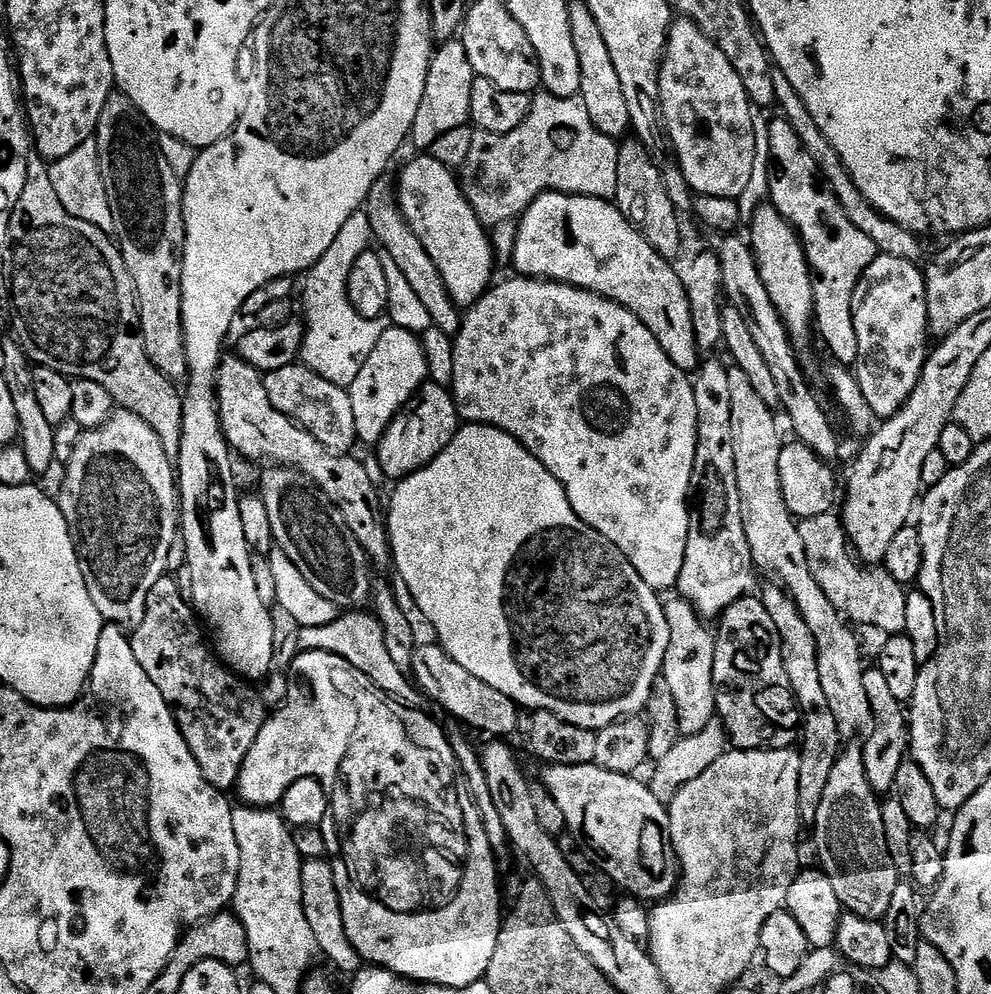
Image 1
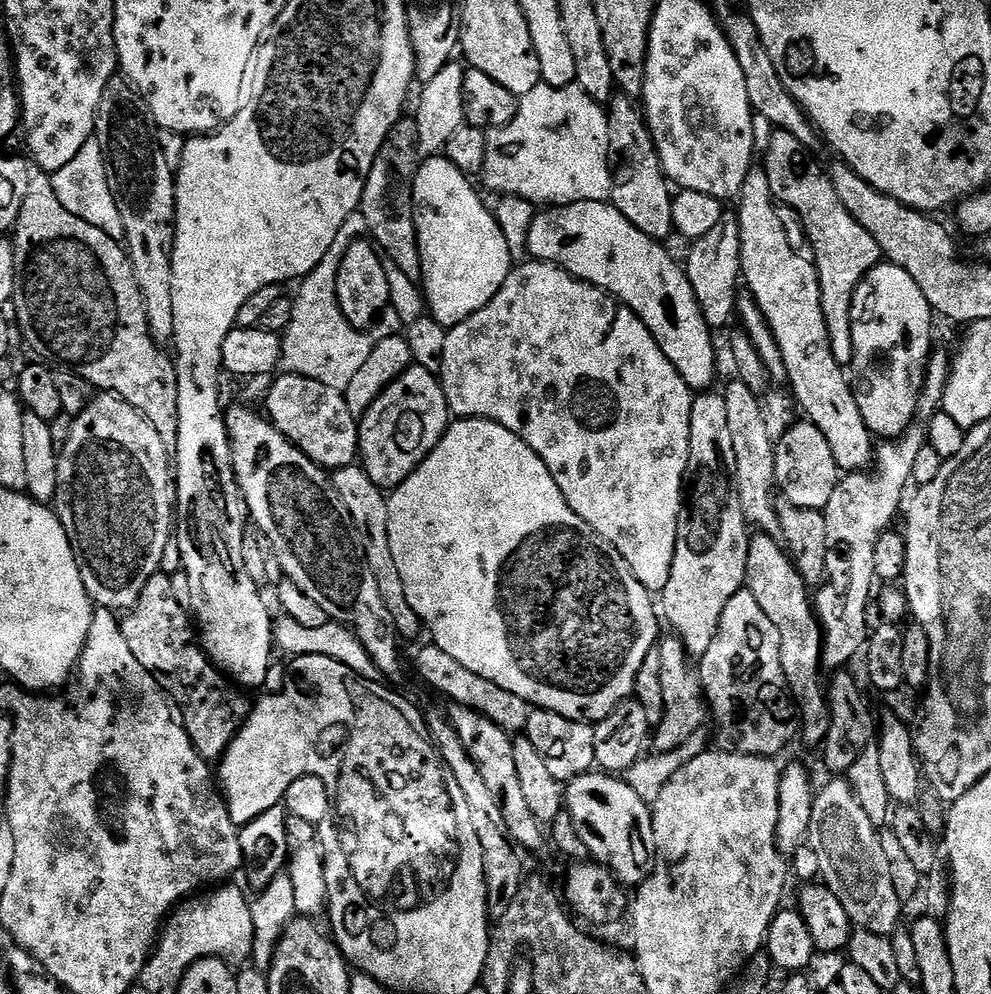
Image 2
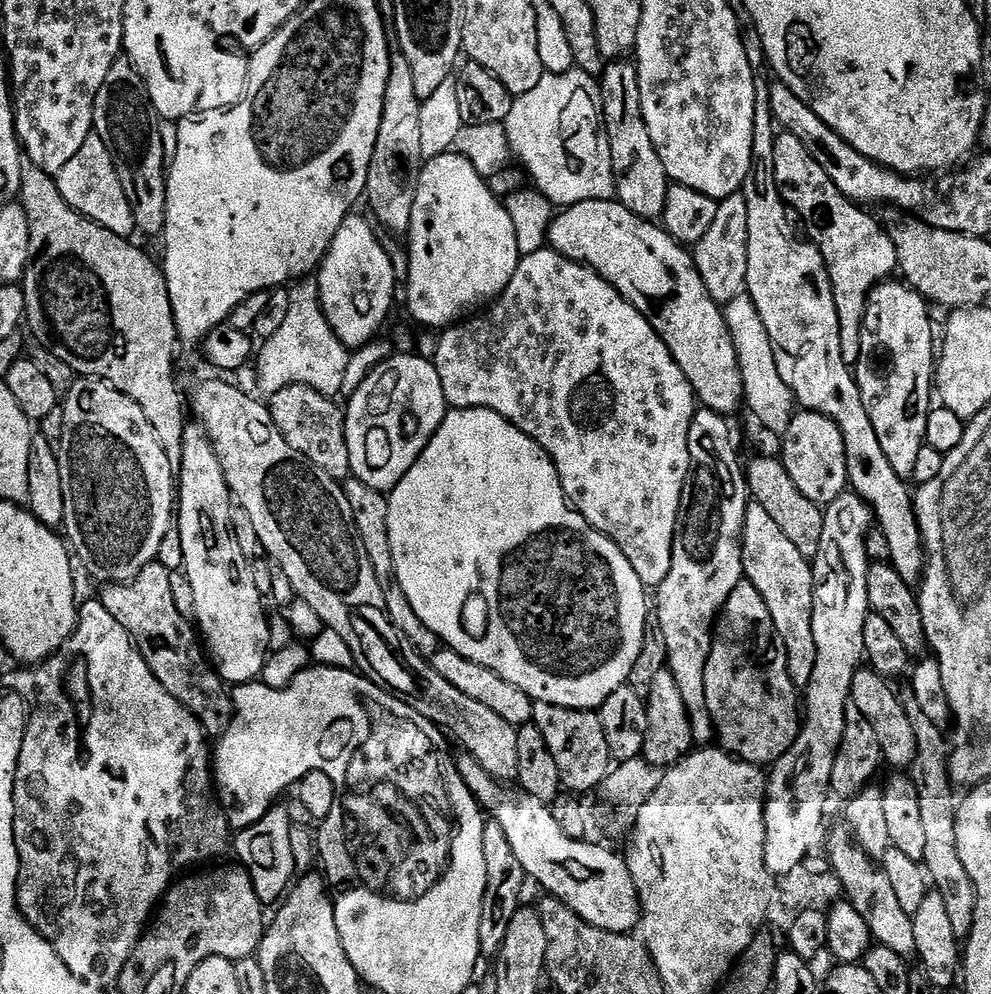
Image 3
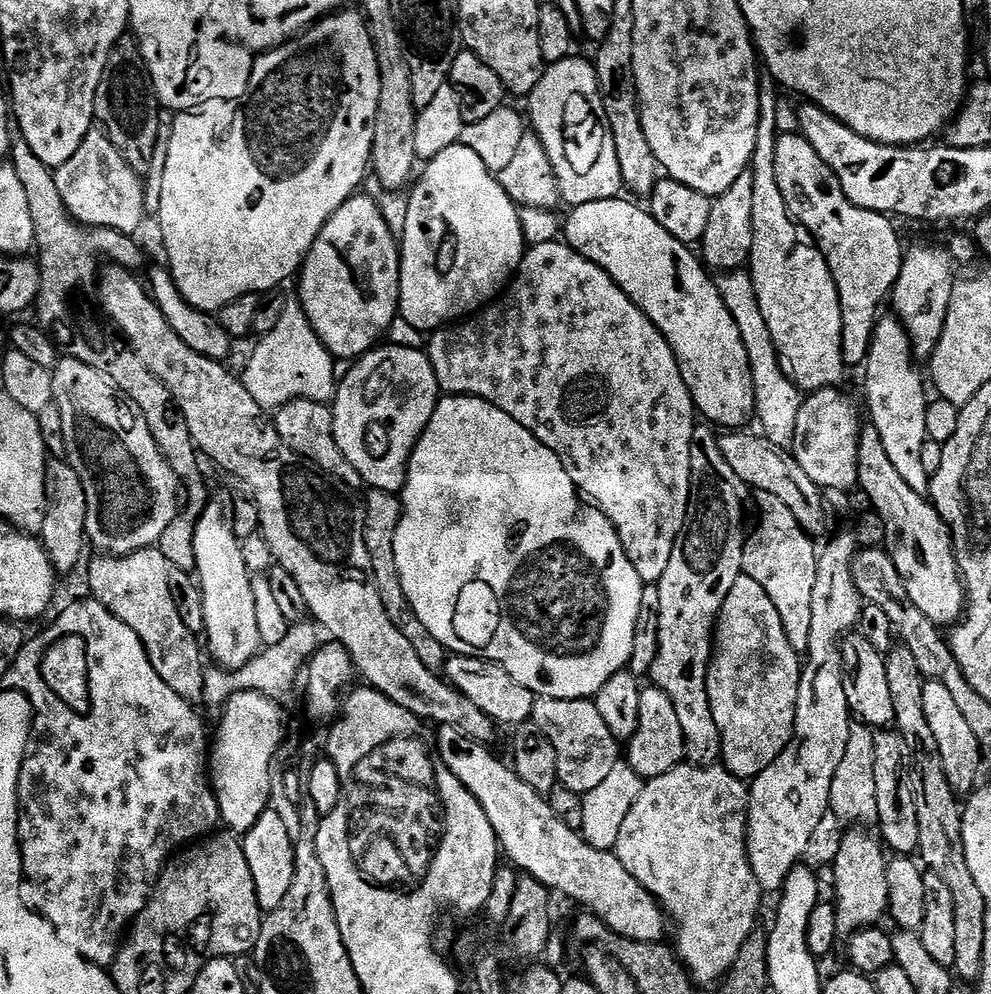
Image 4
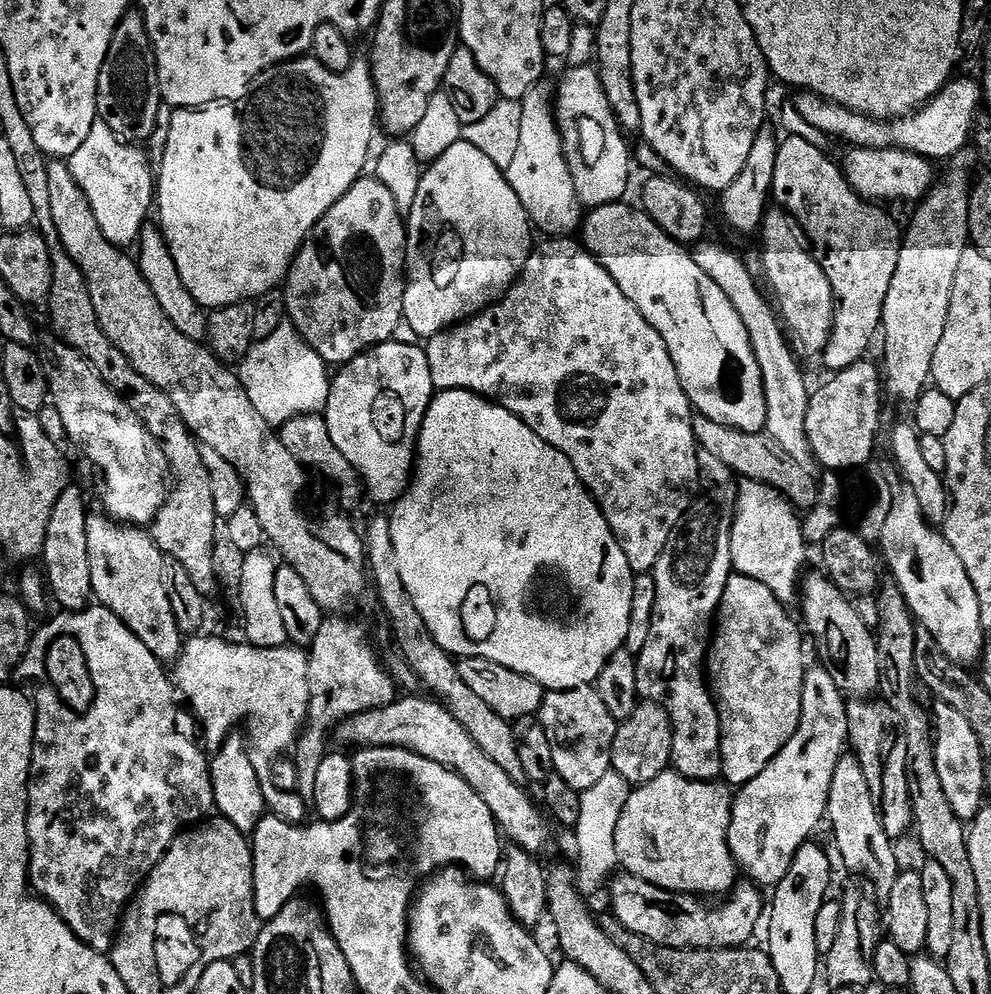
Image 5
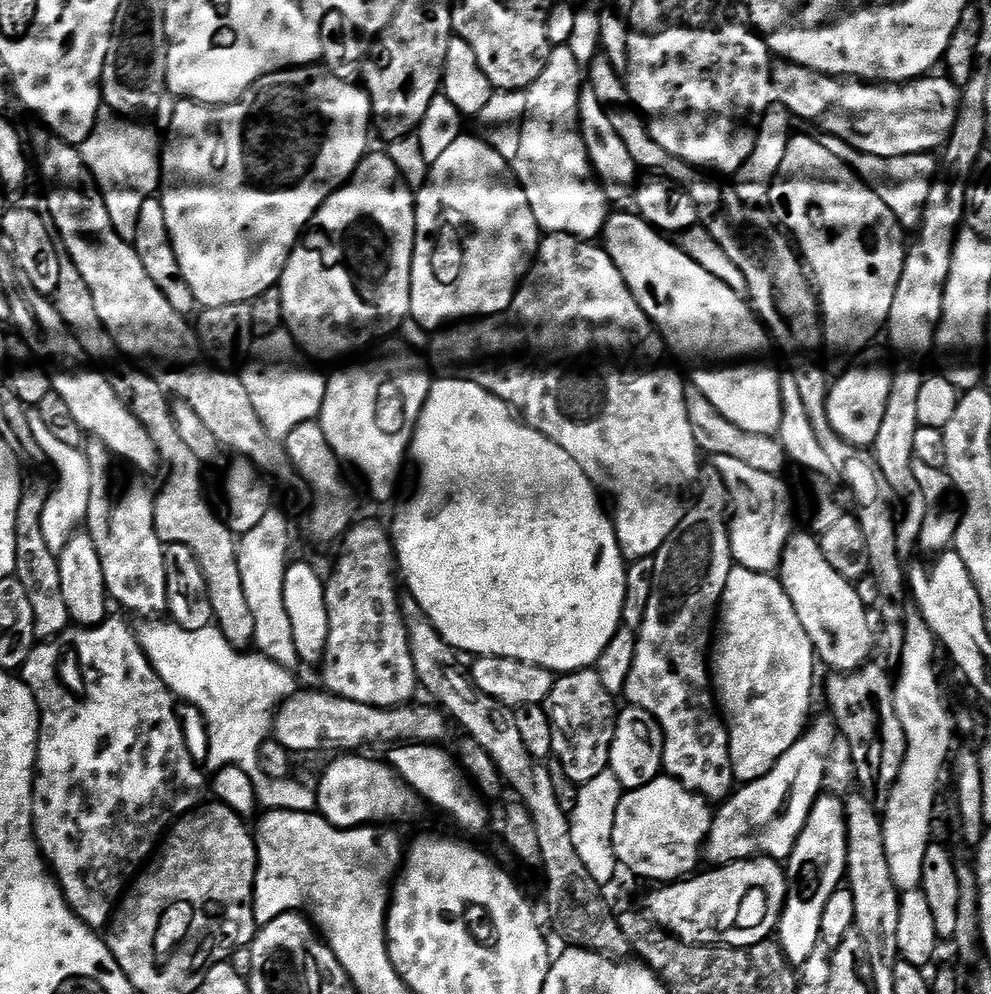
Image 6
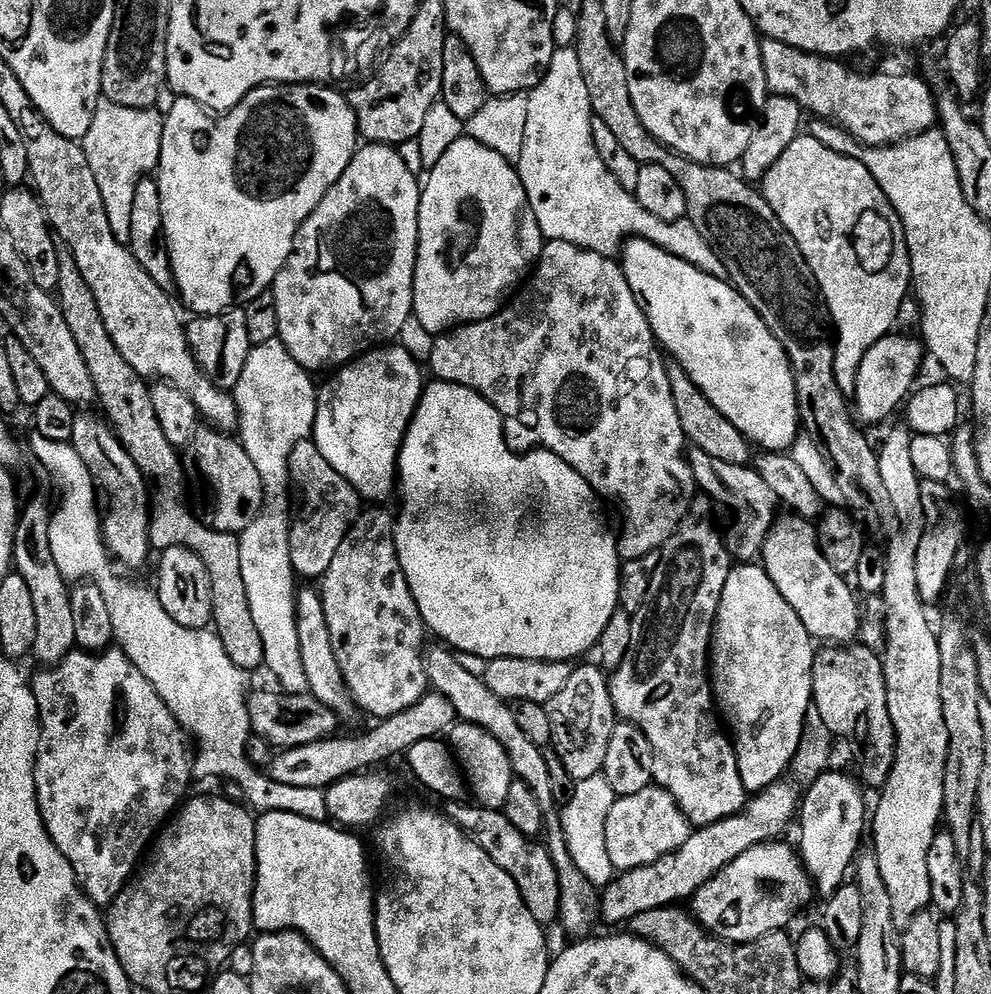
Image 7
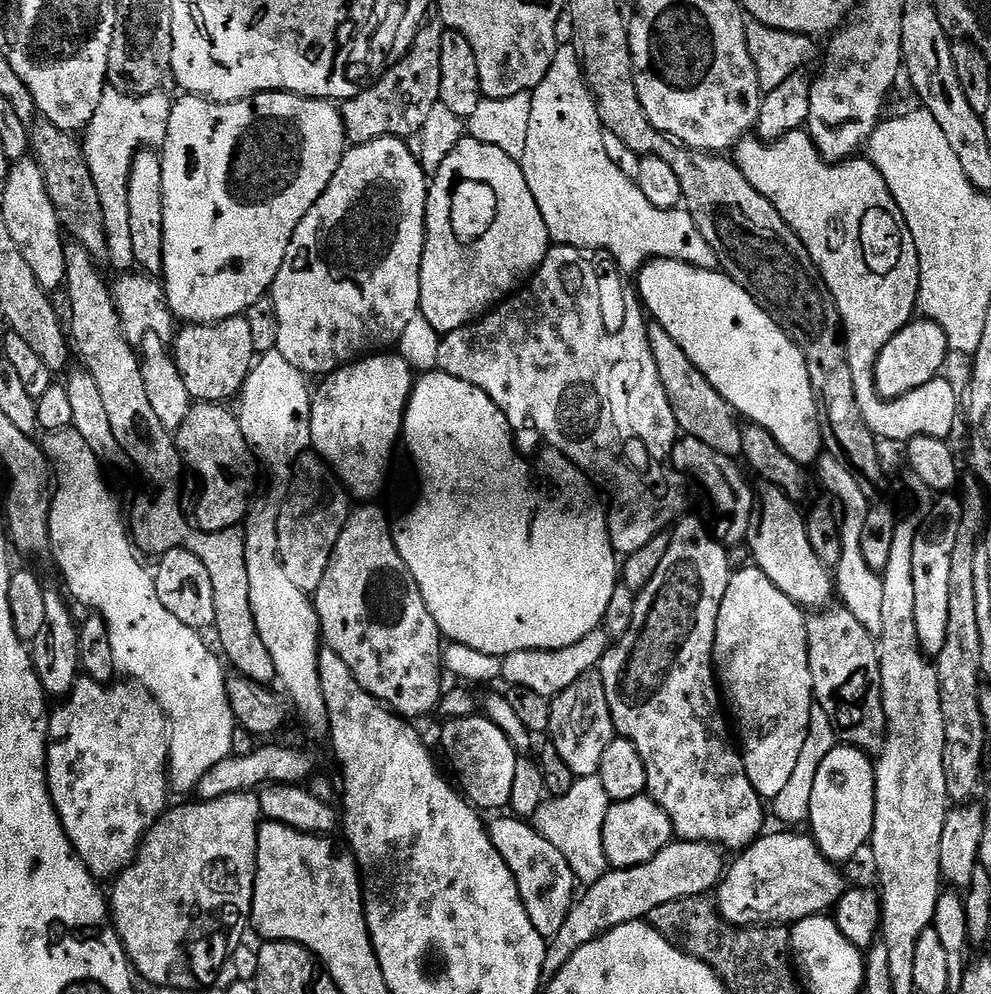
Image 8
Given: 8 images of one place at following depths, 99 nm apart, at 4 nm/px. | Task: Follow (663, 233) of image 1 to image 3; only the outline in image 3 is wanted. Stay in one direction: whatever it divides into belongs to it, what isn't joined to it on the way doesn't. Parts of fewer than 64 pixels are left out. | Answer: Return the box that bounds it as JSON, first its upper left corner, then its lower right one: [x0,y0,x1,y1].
[598,58,670,221]

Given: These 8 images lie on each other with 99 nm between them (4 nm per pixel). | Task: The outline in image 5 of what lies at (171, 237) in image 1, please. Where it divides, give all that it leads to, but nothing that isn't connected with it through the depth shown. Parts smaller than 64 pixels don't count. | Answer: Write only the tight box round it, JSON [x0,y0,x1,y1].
[96,11,162,142]

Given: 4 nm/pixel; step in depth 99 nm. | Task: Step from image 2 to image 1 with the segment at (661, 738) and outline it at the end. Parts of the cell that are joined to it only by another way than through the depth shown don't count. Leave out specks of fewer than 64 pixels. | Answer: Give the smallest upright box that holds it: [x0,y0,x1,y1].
[662,598,716,736]

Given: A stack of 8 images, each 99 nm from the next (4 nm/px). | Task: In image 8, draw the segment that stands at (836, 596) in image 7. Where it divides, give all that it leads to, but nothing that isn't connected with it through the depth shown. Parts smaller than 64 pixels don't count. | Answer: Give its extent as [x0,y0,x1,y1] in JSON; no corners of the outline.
[746,482,834,610]

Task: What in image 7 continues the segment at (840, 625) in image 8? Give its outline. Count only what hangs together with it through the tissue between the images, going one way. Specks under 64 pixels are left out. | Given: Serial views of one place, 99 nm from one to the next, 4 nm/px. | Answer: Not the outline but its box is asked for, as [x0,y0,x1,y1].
[812,642,896,789]

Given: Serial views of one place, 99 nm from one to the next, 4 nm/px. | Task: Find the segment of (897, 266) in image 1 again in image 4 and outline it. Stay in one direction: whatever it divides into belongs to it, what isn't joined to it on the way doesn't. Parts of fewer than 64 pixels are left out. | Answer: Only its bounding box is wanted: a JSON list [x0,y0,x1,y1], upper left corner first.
[862,315,930,494]

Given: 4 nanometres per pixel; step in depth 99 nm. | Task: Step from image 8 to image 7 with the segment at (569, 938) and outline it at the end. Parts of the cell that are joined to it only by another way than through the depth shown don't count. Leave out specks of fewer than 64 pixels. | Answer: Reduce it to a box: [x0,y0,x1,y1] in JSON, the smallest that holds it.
[599,782,802,924]

